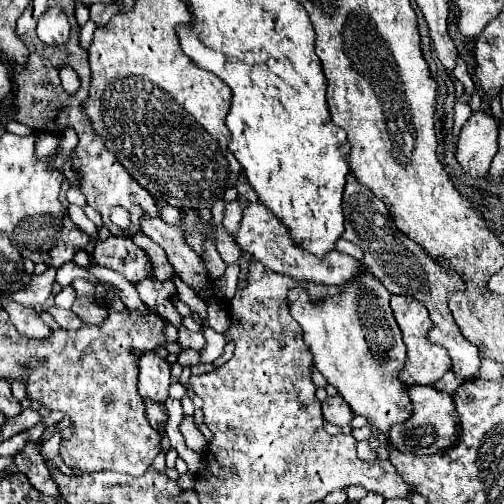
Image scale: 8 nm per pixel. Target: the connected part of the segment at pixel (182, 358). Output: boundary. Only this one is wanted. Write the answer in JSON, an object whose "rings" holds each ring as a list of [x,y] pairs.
{"rings":[[[182,349],[180,353],[178,353],[178,361],[176,363],[180,363],[182,367],[190,367],[190,365],[198,365],[200,363],[200,357],[198,357],[198,351],[194,351],[194,349]]]}

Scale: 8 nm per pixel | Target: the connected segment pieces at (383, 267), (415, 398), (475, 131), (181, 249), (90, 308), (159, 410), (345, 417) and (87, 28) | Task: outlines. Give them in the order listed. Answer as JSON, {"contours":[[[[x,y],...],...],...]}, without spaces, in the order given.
{"contours":[[[[352,175],[346,177],[344,187],[344,239],[356,243],[364,251],[364,263],[370,271],[386,285],[386,289],[394,295],[410,295],[426,305],[430,317],[440,317],[440,313],[448,311],[448,295],[456,291],[464,291],[464,283],[454,273],[446,273],[446,269],[434,263],[420,245],[404,237],[402,231],[396,229],[392,217],[386,211],[386,205],[374,197],[364,185],[360,185]]],[[[414,385],[408,387],[408,395],[414,403],[414,413],[408,421],[398,423],[390,429],[390,443],[402,451],[412,455],[434,455],[438,451],[444,451],[456,443],[458,437],[458,417],[454,409],[454,399],[448,393],[442,393],[434,389],[432,385]]],[[[482,109],[474,111],[462,125],[456,159],[470,175],[486,175],[498,151],[498,123]]],[[[144,217],[144,221],[140,221],[140,231],[166,251],[170,265],[186,285],[192,289],[202,287],[202,283],[208,279],[206,269],[200,257],[188,245],[186,235],[180,227],[170,225],[160,217]]],[[[78,297],[72,311],[88,325],[100,325],[100,321],[108,317],[108,309],[94,297]]],[[[144,399],[144,407],[146,407],[148,423],[150,423],[154,429],[158,429],[160,433],[164,433],[166,421],[168,421],[166,405],[160,405],[160,401],[148,401],[148,399]]],[[[334,395],[334,397],[328,397],[324,403],[322,403],[322,413],[324,413],[324,419],[328,423],[334,423],[338,427],[344,427],[352,421],[354,413],[352,409],[348,407],[348,403],[340,397],[340,395]]],[[[88,21],[88,23],[82,27],[82,33],[80,33],[80,47],[86,49],[86,51],[88,51],[88,45],[90,45],[90,41],[92,41],[94,29],[96,29],[94,21]]]]}

